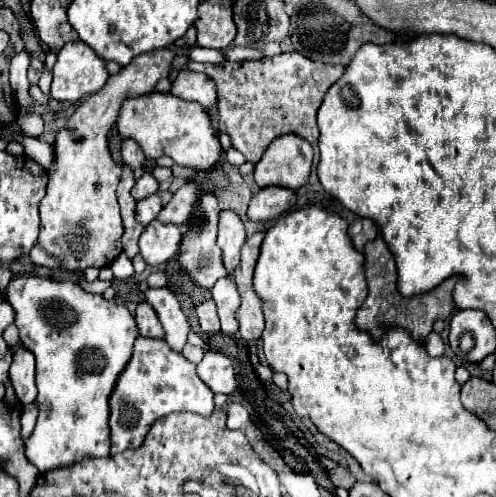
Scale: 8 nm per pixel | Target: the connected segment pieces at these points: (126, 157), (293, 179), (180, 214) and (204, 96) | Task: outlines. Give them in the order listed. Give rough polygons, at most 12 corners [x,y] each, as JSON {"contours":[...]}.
{"contours":[[[123,142],[123,164],[131,170],[141,168],[145,156],[137,142]],[[275,138],[255,164],[259,188],[299,190],[309,182],[313,148]],[[187,182],[163,206],[157,220],[181,226],[197,202],[197,184]],[[181,70],[171,94],[201,104],[217,104],[215,82]]]}

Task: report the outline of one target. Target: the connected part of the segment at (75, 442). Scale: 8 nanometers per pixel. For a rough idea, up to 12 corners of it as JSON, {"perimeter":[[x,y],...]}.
{"perimeter":[[13,276],[45,474],[109,456],[107,400],[139,336],[127,306]]}

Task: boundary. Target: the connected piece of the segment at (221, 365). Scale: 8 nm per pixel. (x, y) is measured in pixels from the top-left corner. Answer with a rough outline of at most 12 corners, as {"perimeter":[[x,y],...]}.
{"perimeter":[[207,350],[199,378],[221,394],[237,386],[231,360]]}

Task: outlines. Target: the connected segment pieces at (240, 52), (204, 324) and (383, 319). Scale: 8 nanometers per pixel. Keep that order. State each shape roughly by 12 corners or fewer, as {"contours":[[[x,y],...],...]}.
{"contours":[[[233,48],[221,50],[227,62],[257,60],[263,52],[253,48]],[[213,300],[197,306],[201,330],[219,332],[217,306]],[[381,236],[367,242],[369,296],[357,328],[379,338],[401,326],[425,340],[455,312],[459,276],[425,294],[397,292],[397,266]]]}

